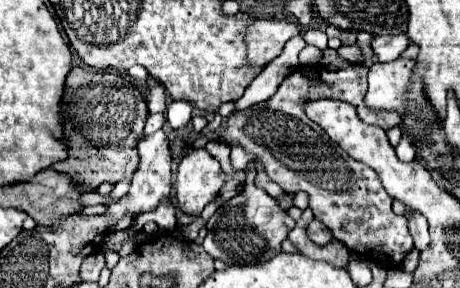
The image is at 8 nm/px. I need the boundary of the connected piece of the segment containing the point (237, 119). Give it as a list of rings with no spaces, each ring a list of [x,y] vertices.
[[[319,65],[319,71],[317,67],[301,67],[281,81],[271,99],[245,111],[231,113],[217,135],[251,153],[255,161],[263,165],[269,179],[275,181],[283,191],[305,191],[309,195],[313,215],[323,221],[331,229],[333,237],[337,237],[345,247],[365,253],[365,257],[373,255],[373,261],[381,261],[385,269],[399,269],[405,255],[413,249],[407,219],[393,213],[393,199],[383,189],[377,173],[345,155],[345,151],[305,115],[307,101],[327,97],[353,105],[359,119],[369,125],[377,125],[385,131],[401,125],[399,113],[367,109],[363,103],[365,91],[367,67],[363,65],[349,65],[345,69]]]

